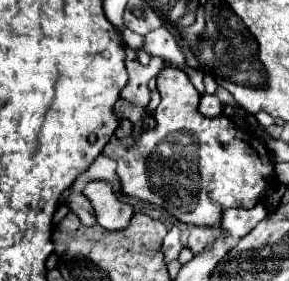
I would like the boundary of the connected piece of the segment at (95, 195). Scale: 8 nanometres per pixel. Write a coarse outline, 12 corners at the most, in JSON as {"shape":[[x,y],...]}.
{"shape":[[88,181],[98,225],[126,229],[132,205],[122,201],[110,183]]}

